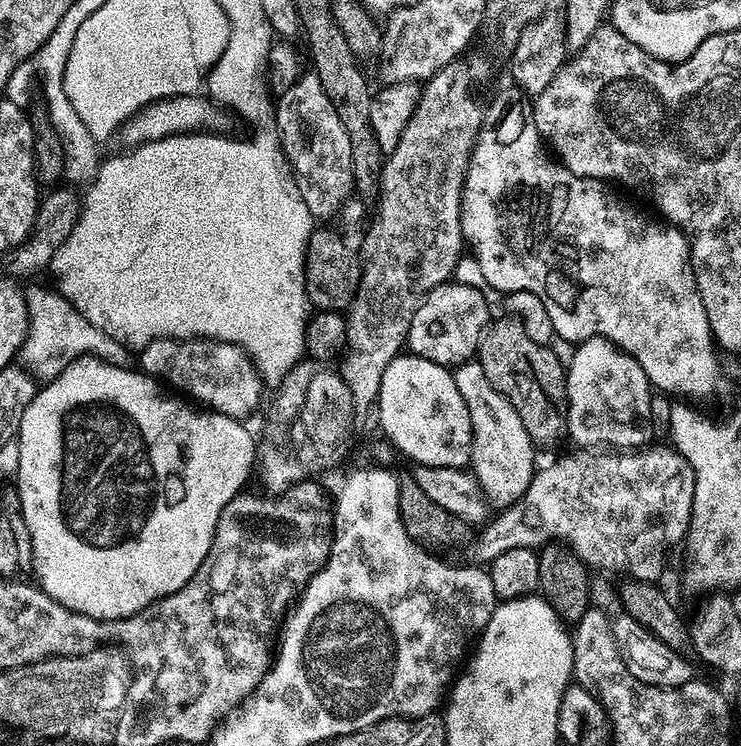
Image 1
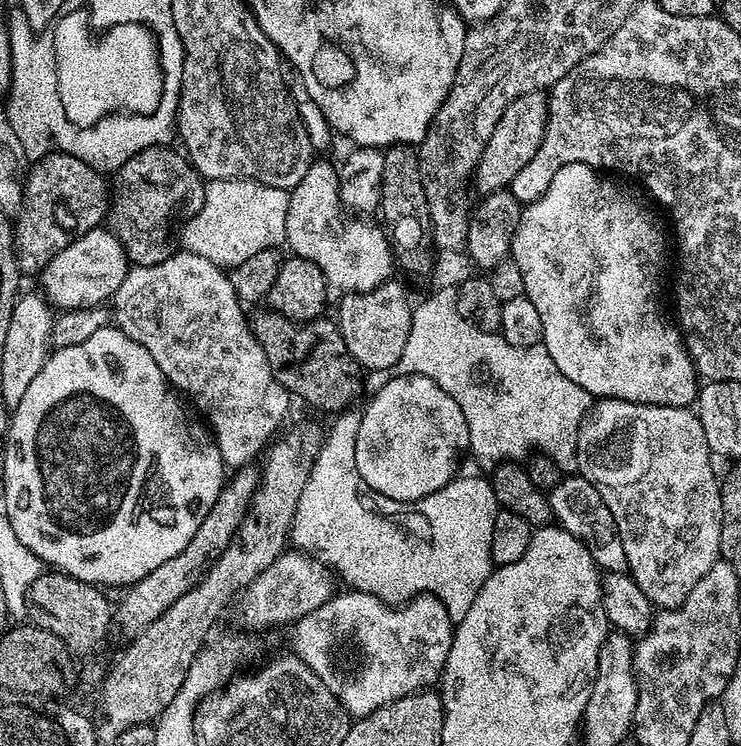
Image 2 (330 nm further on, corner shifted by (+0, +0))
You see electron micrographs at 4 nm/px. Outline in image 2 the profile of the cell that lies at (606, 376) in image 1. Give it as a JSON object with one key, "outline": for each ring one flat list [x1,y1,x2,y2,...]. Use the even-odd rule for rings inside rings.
{"outline":[[600,398,591,405,591,409,581,422,580,433,577,436,578,451,576,464,579,475,585,476,602,494,602,502,610,506,610,514,614,514,614,522,618,522,618,530,622,538,622,546,626,546,626,558,630,575,636,580,642,593,660,610,679,608,686,602,690,590,703,578,717,560,721,559,720,545,722,543,722,494,721,481,716,480,716,472,712,469,713,455,703,433,702,422,691,407,675,408,674,406,658,406,657,404,635,404,629,400,609,400]]}

